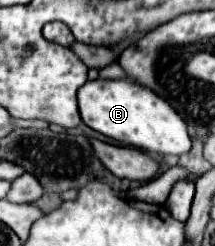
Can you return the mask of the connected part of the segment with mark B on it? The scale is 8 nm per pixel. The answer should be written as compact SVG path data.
M96 79L86 81L78 89L78 109L82 115L82 121L116 141L122 141L126 145L144 149L148 153L160 153L160 155L182 155L190 149L192 141L186 131L184 119L164 101L162 97L156 97L152 89L140 87L134 81L126 79Z

